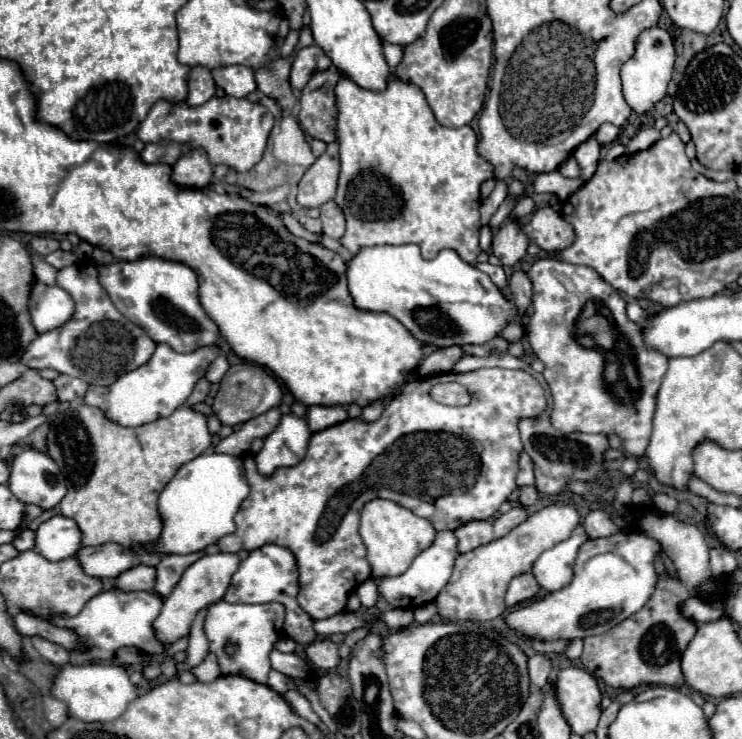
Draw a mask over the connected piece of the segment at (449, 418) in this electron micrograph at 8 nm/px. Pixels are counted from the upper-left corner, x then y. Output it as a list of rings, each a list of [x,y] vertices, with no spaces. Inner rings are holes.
[[[483,368],[467,374],[447,372],[429,378],[417,378],[405,384],[401,394],[391,398],[385,406],[387,408],[377,422],[367,424],[361,418],[355,418],[311,434],[305,458],[295,466],[277,468],[271,476],[259,474],[251,456],[243,458],[251,492],[235,516],[237,530],[229,536],[223,536],[217,546],[221,552],[249,552],[261,548],[263,544],[289,548],[295,554],[299,572],[297,602],[313,620],[343,612],[349,594],[371,578],[367,548],[359,536],[359,512],[365,502],[377,496],[389,496],[389,500],[409,508],[417,516],[431,520],[435,530],[455,530],[465,522],[491,518],[517,488],[517,460],[523,450],[517,422],[525,414],[539,416],[547,402],[543,388],[531,374],[523,370]],[[439,382],[463,384],[473,396],[473,402],[459,408],[435,402],[429,396],[429,390]]]

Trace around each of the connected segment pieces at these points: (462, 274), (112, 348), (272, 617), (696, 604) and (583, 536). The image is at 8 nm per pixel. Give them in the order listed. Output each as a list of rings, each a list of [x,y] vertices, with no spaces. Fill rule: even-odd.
[[[415,244],[359,248],[347,262],[347,288],[357,308],[391,314],[423,344],[443,348],[485,344],[515,314],[489,276],[463,262],[457,252],[441,250],[433,260],[425,260]]]
[[[79,262],[57,272],[57,286],[67,290],[75,300],[75,314],[71,320],[39,334],[29,348],[25,348],[21,362],[33,370],[53,368],[59,374],[71,374],[87,384],[113,384],[121,374],[139,368],[155,352],[155,342],[131,320],[127,320],[109,300],[107,292],[97,280],[97,268],[91,262]]]
[[[219,600],[207,608],[205,616],[205,636],[209,640],[209,652],[217,656],[221,674],[243,674],[255,682],[265,684],[271,664],[269,664],[269,652],[273,650],[273,644],[281,638],[283,632],[283,620],[285,620],[285,608],[277,602],[271,604],[229,604],[225,600]],[[225,642],[235,642],[237,652],[233,656],[227,656],[223,646]]]
[[[697,596],[685,600],[685,604],[681,604],[681,612],[685,618],[697,622],[697,624],[703,624],[703,622],[713,622],[713,620],[719,620],[725,610],[723,610],[723,604],[719,602],[705,602]]]
[[[577,526],[571,538],[559,542],[551,550],[545,550],[537,562],[533,564],[533,576],[537,578],[539,586],[547,592],[555,592],[569,584],[573,574],[573,562],[577,556],[579,546],[587,540],[587,532],[583,526]]]

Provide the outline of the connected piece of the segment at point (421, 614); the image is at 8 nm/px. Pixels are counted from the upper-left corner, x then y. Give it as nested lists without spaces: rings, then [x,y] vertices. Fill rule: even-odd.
[[[429,602],[429,604],[413,610],[413,616],[415,616],[415,622],[417,622],[417,624],[427,624],[427,622],[431,622],[431,620],[435,618],[435,614],[437,614],[437,608],[435,608],[433,602]]]

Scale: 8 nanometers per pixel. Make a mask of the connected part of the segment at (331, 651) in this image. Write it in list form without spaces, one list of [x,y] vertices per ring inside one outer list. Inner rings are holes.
[[[331,640],[311,642],[309,646],[305,646],[305,654],[309,662],[321,670],[331,670],[339,664],[339,650],[337,650],[337,644],[333,644]]]

